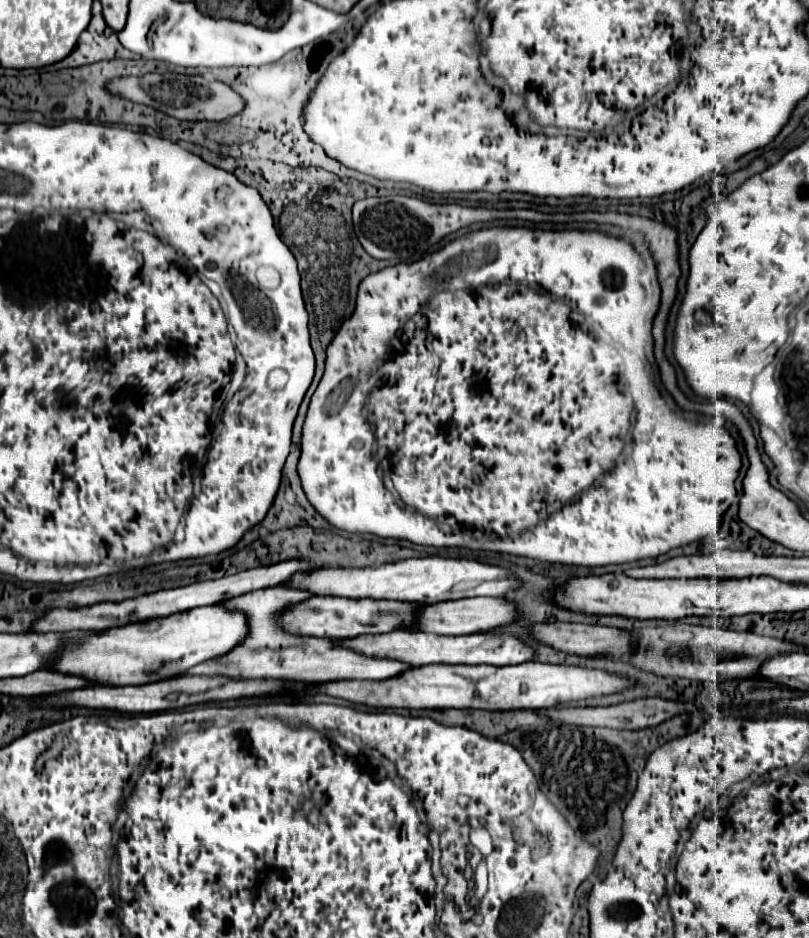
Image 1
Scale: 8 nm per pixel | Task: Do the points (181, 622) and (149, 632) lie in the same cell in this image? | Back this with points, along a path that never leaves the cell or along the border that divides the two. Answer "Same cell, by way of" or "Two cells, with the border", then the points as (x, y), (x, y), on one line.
Same cell, by way of (165, 629)

